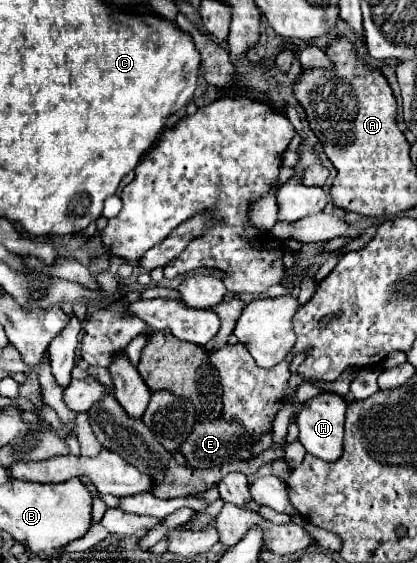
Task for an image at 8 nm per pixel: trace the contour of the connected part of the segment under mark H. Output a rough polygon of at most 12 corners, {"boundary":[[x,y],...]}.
{"boundary":[[322,393],[302,405],[300,443],[336,461],[346,401]]}

